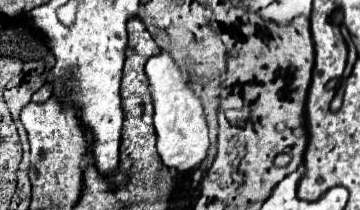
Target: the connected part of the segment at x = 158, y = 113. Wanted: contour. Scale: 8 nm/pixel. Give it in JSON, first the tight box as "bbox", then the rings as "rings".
{"bbox":[145,52,209,172],"rings":[[[161,52],[159,56],[151,56],[145,64],[145,74],[149,78],[151,86],[151,98],[153,98],[153,124],[157,132],[157,152],[165,166],[177,168],[179,172],[191,170],[197,164],[201,164],[209,150],[209,134],[207,124],[203,116],[201,100],[193,94],[193,90],[187,86],[187,80],[181,76],[181,70],[173,62],[173,58],[167,52]]]}

